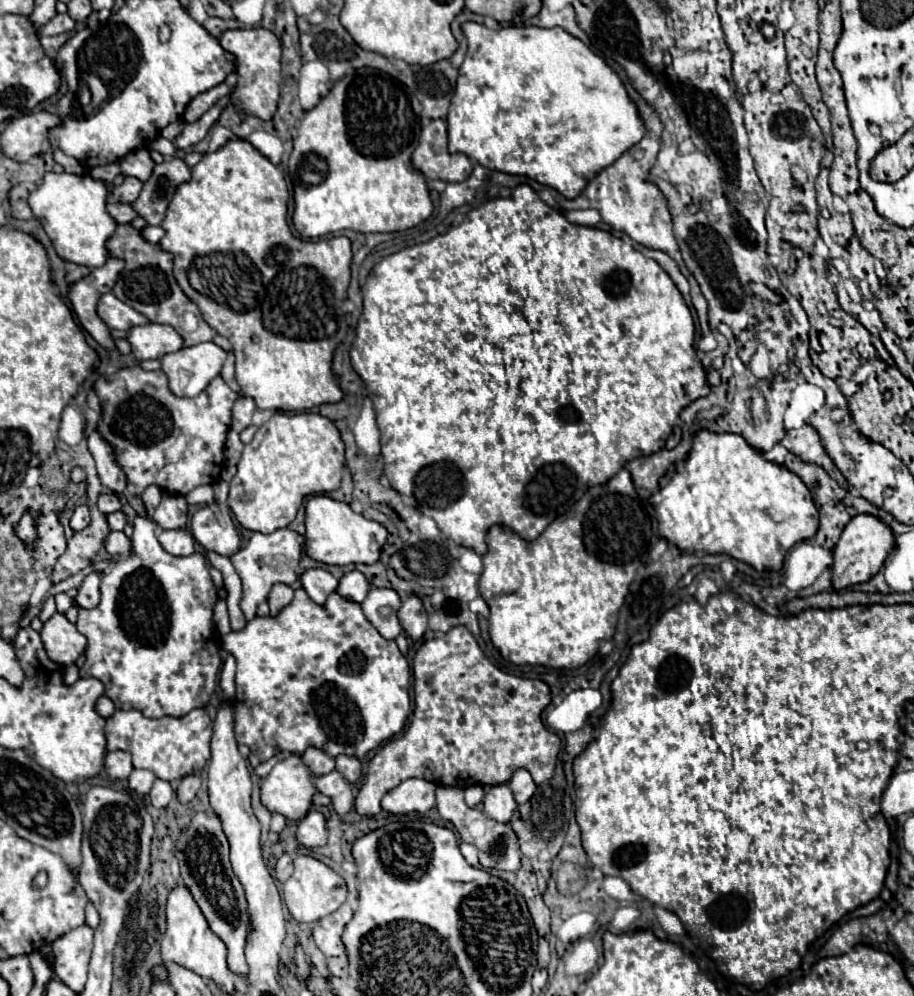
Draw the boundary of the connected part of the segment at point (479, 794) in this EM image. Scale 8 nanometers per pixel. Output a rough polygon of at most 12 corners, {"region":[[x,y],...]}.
{"region":[[481,785],[465,789],[465,801],[469,807],[477,807],[483,801]]}

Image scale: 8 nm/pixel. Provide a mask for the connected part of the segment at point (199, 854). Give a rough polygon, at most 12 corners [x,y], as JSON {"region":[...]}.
{"region":[[197,811],[177,841],[179,871],[245,975],[245,891],[217,813]]}

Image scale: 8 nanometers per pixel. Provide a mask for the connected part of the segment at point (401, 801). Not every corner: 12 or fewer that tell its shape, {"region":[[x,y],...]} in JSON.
{"region":[[407,779],[383,797],[393,815],[425,813],[435,805],[437,785]]}

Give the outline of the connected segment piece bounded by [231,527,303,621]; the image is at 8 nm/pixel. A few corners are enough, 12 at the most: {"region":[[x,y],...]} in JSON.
{"region":[[253,533],[231,555],[247,621],[275,583],[297,581],[303,535]]}

